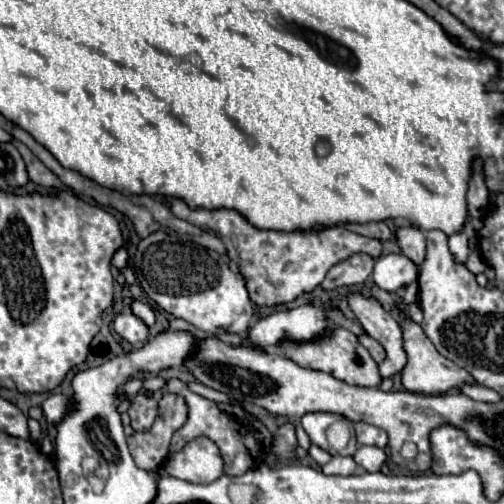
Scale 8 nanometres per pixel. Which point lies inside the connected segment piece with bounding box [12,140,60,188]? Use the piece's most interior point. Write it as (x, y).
(39, 174)

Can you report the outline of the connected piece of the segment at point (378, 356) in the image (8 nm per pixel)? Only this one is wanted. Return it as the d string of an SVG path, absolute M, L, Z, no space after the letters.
M360 336L360 344L370 352L370 356L380 364L380 362L384 362L384 358L386 358L386 350L374 340L374 338L370 338L370 336Z

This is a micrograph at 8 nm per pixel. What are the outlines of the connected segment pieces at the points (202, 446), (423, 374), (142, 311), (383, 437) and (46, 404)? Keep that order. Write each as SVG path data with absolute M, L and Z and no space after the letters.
M200 436L182 450L168 454L158 472L194 484L210 484L224 474L224 462L218 446L210 438Z
M402 312L400 328L402 328L402 348L404 348L406 358L408 358L404 370L400 372L400 380L402 380L402 386L408 392L442 394L446 390L460 388L460 384L464 384L464 382L474 382L474 378L464 368L456 366L452 360L448 360L442 354L438 354L438 350L432 346L432 342L428 342L422 326L416 324L416 322L412 322L410 316L408 316L408 312Z
M134 300L134 302L132 302L132 312L134 312L134 316L138 316L146 326L154 326L154 312L152 312L152 308L150 308L148 304L142 304L142 302Z
M366 422L356 424L356 436L358 436L358 444L380 446L380 448L386 448L386 444L388 444L388 434L384 434L384 430L380 430L372 424L366 424Z
M52 394L48 396L42 404L40 404L42 412L46 418L48 424L58 424L62 420L62 416L68 412L70 408L70 398L68 396L58 396L58 394Z

